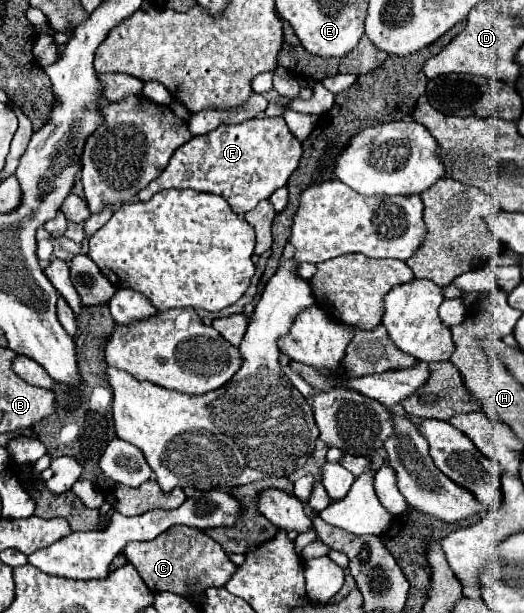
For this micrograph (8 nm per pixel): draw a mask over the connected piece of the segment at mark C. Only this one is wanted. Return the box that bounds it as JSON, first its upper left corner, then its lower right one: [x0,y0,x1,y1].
[124,526,238,596]

